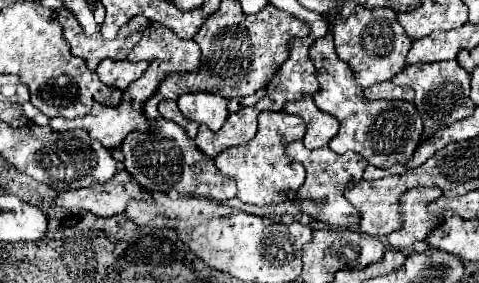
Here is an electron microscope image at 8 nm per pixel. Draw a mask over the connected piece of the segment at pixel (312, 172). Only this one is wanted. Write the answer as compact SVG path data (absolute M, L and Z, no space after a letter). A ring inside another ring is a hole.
M303 141L289 143L285 153L287 153L287 157L299 161L305 167L305 171L307 171L305 183L297 191L299 199L295 199L295 203L291 203L291 205L295 205L303 213L307 213L313 221L323 221L329 227L337 227L337 229L345 227L347 229L347 227L353 227L353 225L359 223L359 215L351 213L351 205L343 197L343 191L351 183L359 183L361 181L361 173L367 167L367 159L363 159L357 153L337 155L329 147L319 147L315 151L309 151L309 149L305 149Z

